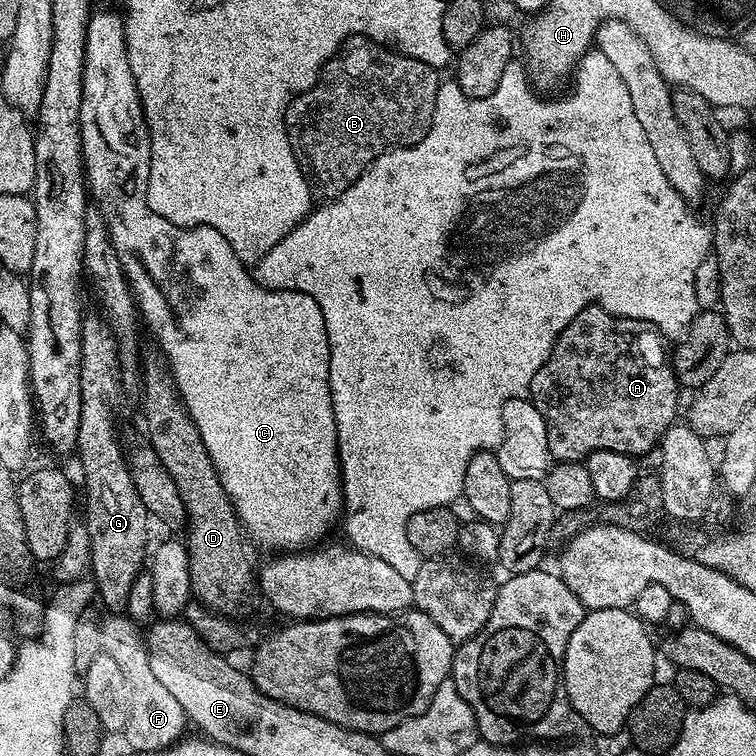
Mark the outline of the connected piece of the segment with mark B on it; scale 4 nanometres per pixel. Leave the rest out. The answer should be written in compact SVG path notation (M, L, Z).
M349 39L326 61L315 86L294 97L286 110L286 130L301 173L319 191L321 188L329 192L329 197L341 196L389 148L408 148L426 138L441 83L441 73L418 58L410 58L395 47L378 44L375 40Z

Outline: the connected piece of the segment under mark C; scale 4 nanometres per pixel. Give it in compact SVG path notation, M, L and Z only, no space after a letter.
M97 7L93 11L88 29L86 30L86 58L84 59L84 81L82 82L82 114L80 115L80 137L84 147L84 166L86 169L86 185L95 207L104 215L106 226L110 230L110 242L114 242L114 250L118 254L118 262L122 262L124 276L132 287L132 296L136 300L139 315L148 323L150 331L156 335L159 351L162 353L166 367L172 373L172 381L180 392L180 401L186 406L194 426L198 426L198 434L202 434L202 442L214 462L214 470L230 498L236 511L236 518L244 529L247 539L260 548L276 548L277 553L287 554L305 547L307 540L320 540L332 528L332 523L342 516L344 494L340 483L340 451L336 441L336 423L334 422L334 406L330 390L330 346L326 334L326 322L322 318L322 310L314 298L305 292L291 292L289 288L264 288L250 271L249 265L243 264L238 254L210 226L183 228L174 226L174 222L166 222L162 214L154 214L148 205L148 179L150 178L150 154L142 150L142 127L144 123L144 107L138 94L138 86L134 74L130 70L130 58L124 33L124 18L119 11L111 12L108 8Z

